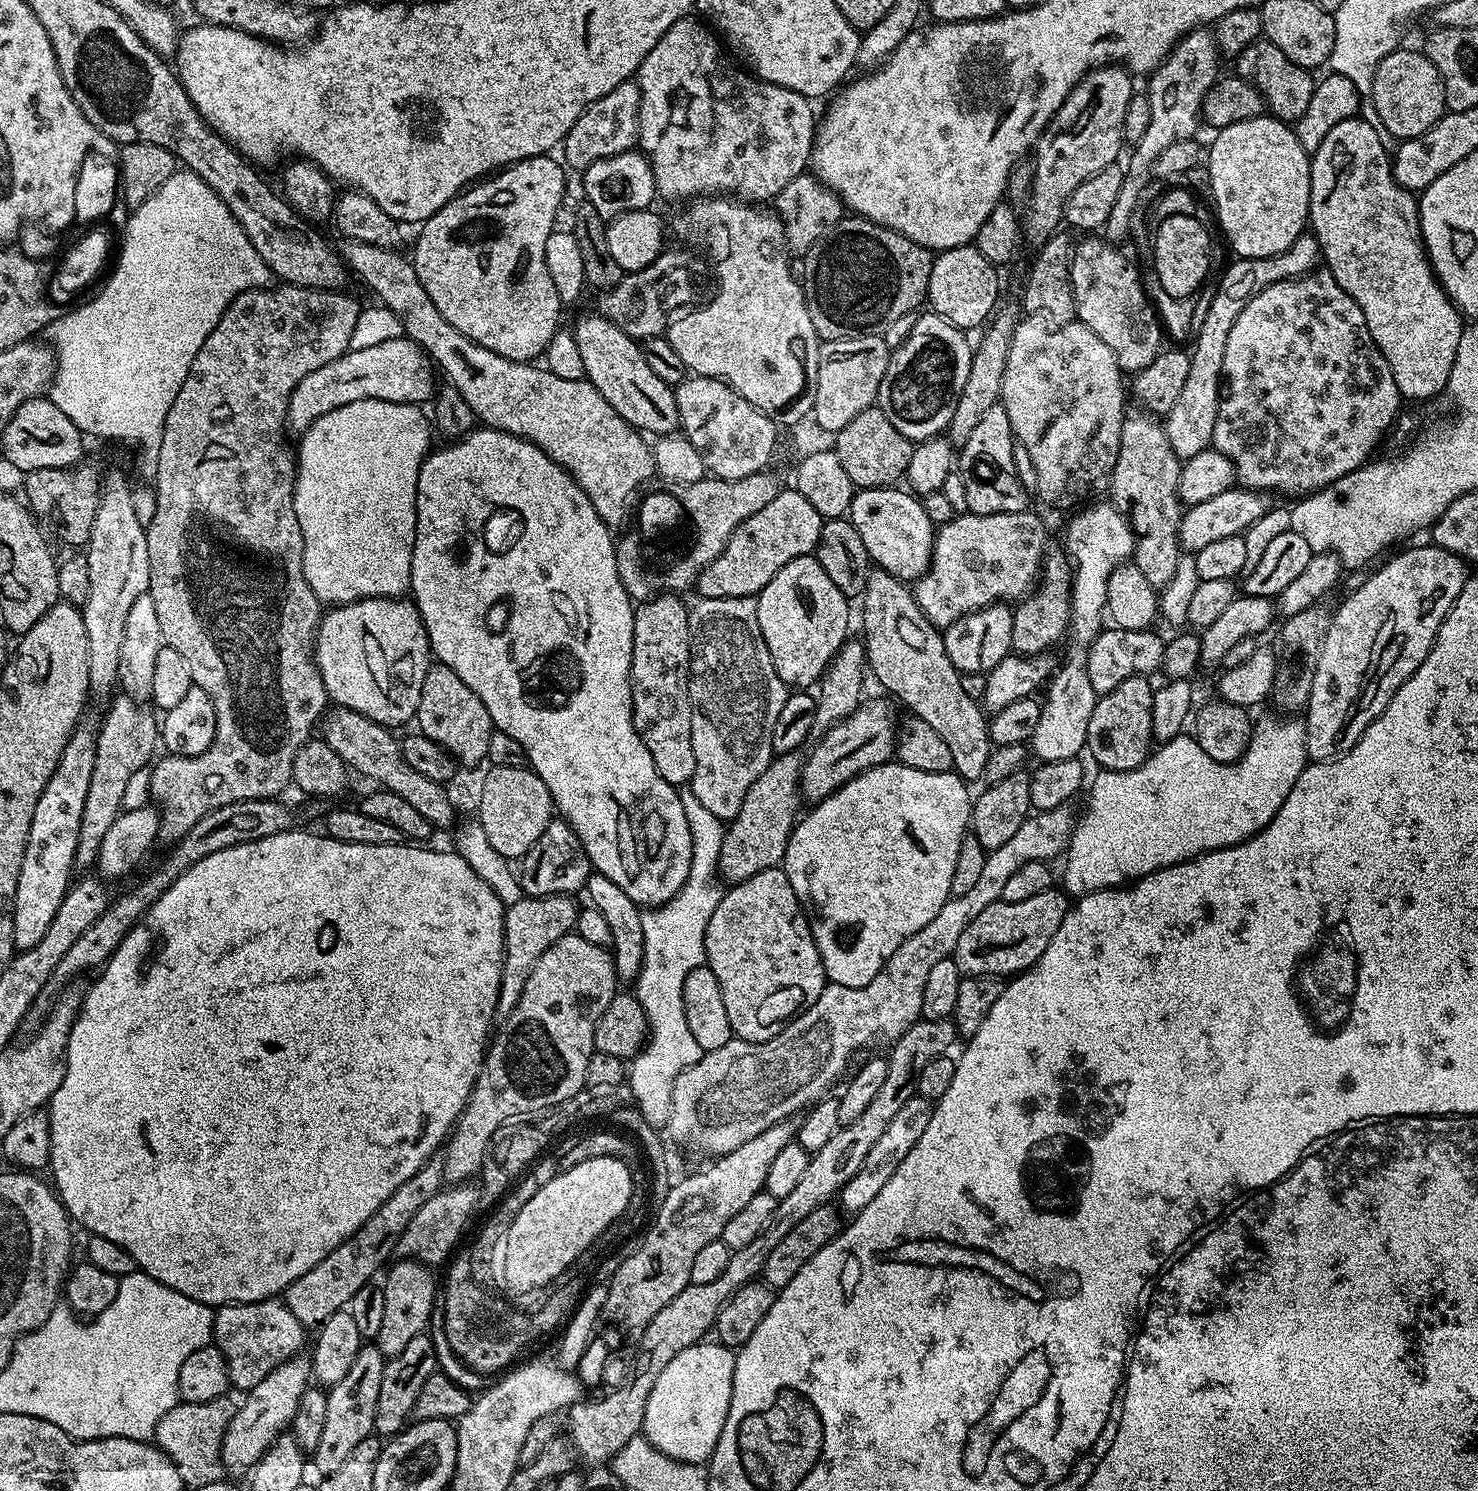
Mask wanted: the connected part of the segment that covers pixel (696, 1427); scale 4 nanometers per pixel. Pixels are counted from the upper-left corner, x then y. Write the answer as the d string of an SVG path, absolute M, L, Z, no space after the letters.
M701 1342L694 1346L686 1346L674 1354L673 1360L658 1374L658 1382L654 1382L654 1390L650 1390L650 1398L646 1402L646 1418L642 1435L656 1449L678 1462L707 1465L718 1446L718 1438L722 1438L722 1426L726 1426L726 1414L730 1414L730 1398L734 1386L734 1366L736 1352L719 1342Z

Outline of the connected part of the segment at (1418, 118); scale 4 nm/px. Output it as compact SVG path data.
M1401 46L1396 51L1386 54L1377 66L1372 79L1370 103L1382 118L1386 130L1397 141L1418 138L1439 122L1447 109L1446 90L1434 62L1430 62L1423 51L1407 52Z

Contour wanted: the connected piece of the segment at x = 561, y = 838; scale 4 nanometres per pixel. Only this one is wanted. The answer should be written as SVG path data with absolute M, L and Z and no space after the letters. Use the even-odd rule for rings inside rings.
M563 818L550 821L542 838L538 838L538 842L534 842L523 856L520 866L520 888L525 896L572 896L587 885L588 877L594 871L578 834Z

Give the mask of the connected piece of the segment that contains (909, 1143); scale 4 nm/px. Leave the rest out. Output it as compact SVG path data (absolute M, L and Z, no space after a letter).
M915 1095L910 1098L910 1102L906 1102L906 1106L902 1106L902 1110L898 1110L898 1115L890 1121L890 1126L886 1126L882 1138L878 1138L878 1142L874 1142L873 1148L870 1149L870 1154L866 1154L862 1170L858 1170L858 1174L854 1174L854 1178L850 1178L850 1182L846 1182L846 1186L840 1191L838 1204L841 1209L844 1207L848 1214L855 1214L870 1206L870 1202L874 1202L878 1190L882 1190L882 1186L890 1182L890 1174L898 1170L902 1158L906 1158L906 1154L914 1150L918 1138L922 1138L922 1133L932 1117L933 1107L933 1101Z

